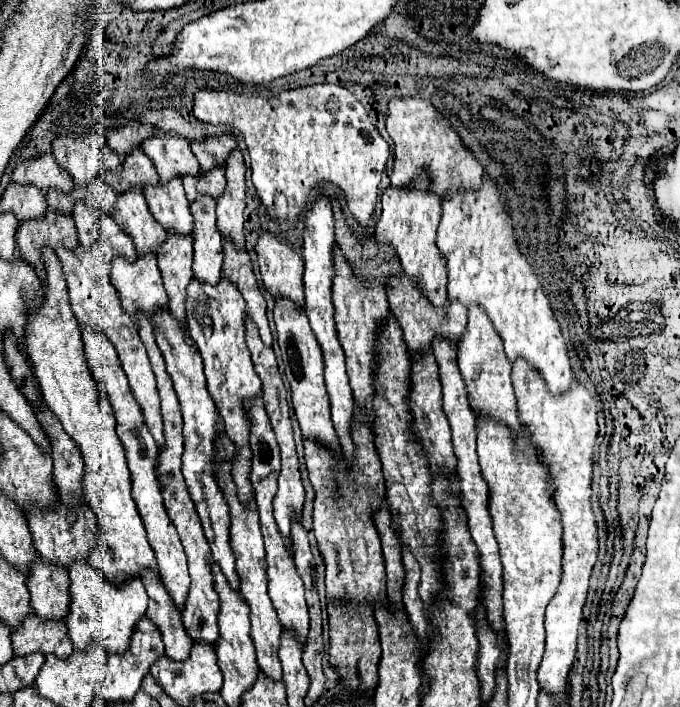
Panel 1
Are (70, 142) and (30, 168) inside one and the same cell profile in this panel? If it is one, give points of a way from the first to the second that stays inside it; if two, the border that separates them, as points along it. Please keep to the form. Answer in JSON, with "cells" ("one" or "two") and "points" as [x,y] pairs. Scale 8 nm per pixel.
{"cells":"two","points":[[51,151],[56,162],[70,173],[75,185]]}

